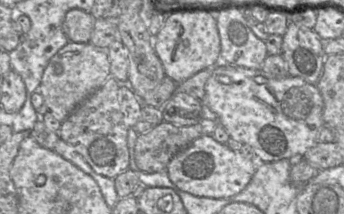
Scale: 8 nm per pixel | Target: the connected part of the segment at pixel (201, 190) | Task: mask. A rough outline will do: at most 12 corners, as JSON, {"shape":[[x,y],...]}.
{"shape":[[194,140],[168,163],[169,179],[199,197],[231,198],[257,162]]}

